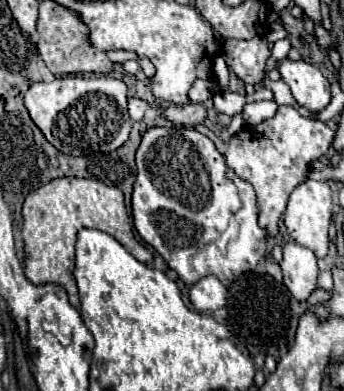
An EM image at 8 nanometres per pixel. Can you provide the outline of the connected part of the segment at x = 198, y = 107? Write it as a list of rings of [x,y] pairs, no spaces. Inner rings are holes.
[[[171,103],[169,109],[165,111],[165,117],[183,127],[193,127],[193,125],[203,123],[203,119],[209,117],[209,109],[203,107],[201,103],[187,103],[187,105]]]

